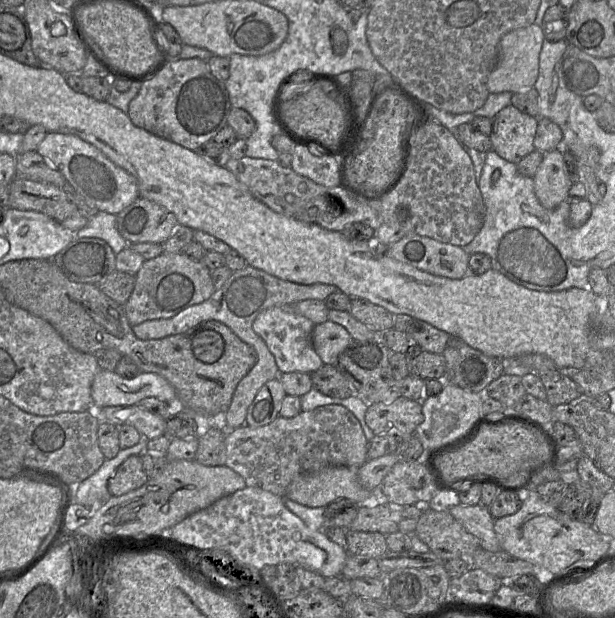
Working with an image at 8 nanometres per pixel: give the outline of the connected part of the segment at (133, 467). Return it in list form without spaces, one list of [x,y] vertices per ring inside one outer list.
[[[131,455],[108,480],[108,490],[111,496],[121,496],[140,488],[148,479],[140,455]]]

